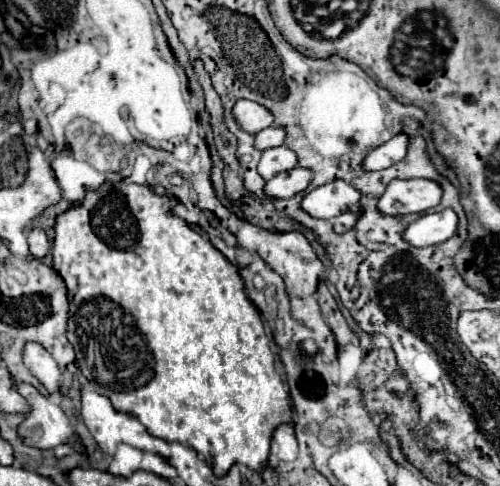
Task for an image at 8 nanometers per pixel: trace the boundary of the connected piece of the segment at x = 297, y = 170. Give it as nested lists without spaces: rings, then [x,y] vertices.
[[[294,167],[270,179],[264,185],[264,193],[270,199],[290,199],[296,193],[302,193],[310,185],[310,179],[312,179],[310,171],[306,171],[304,167]]]

